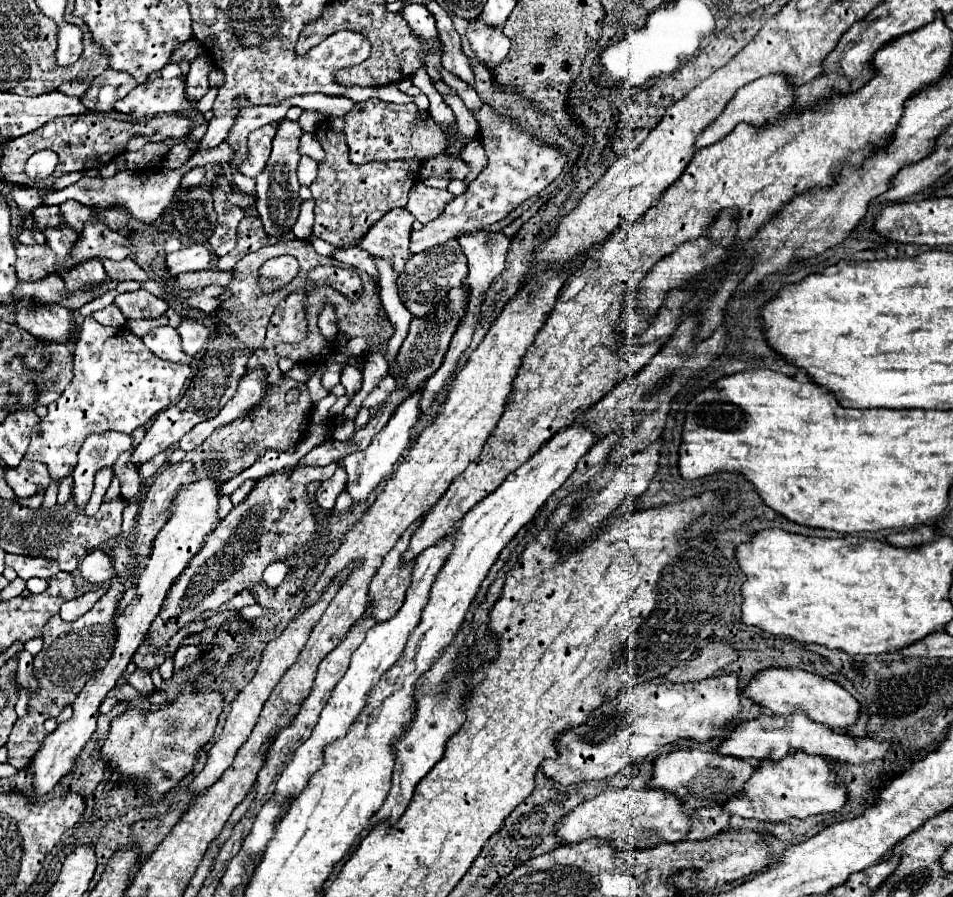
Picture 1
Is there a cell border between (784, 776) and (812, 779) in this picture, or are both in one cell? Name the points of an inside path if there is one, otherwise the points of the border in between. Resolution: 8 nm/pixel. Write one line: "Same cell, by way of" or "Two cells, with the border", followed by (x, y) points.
Same cell, by way of (803, 778)

